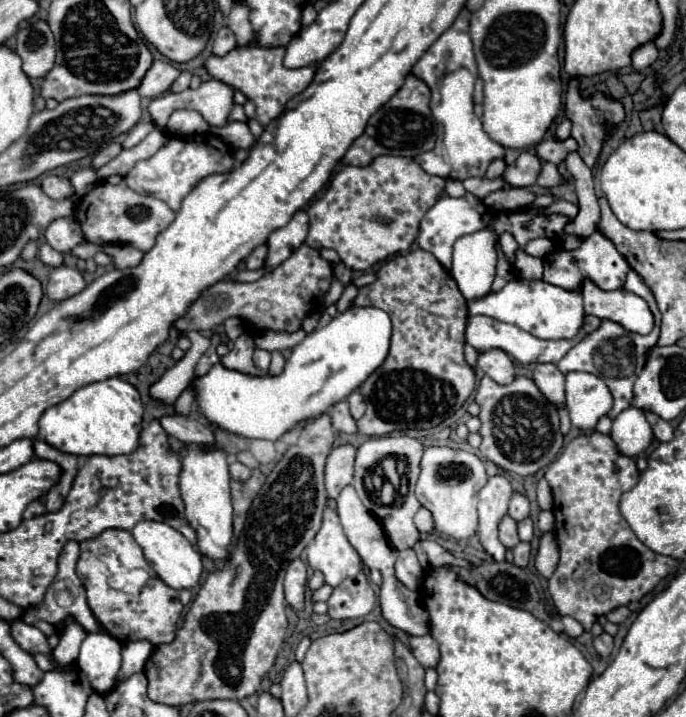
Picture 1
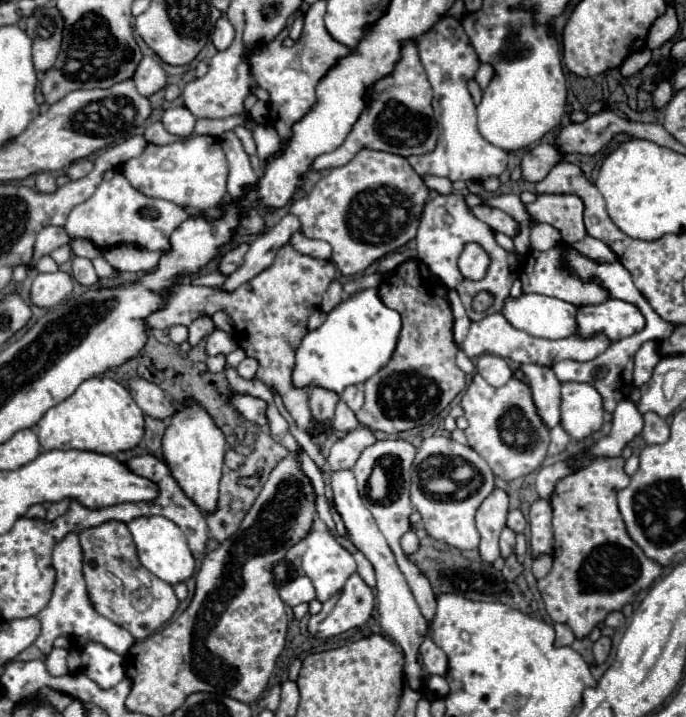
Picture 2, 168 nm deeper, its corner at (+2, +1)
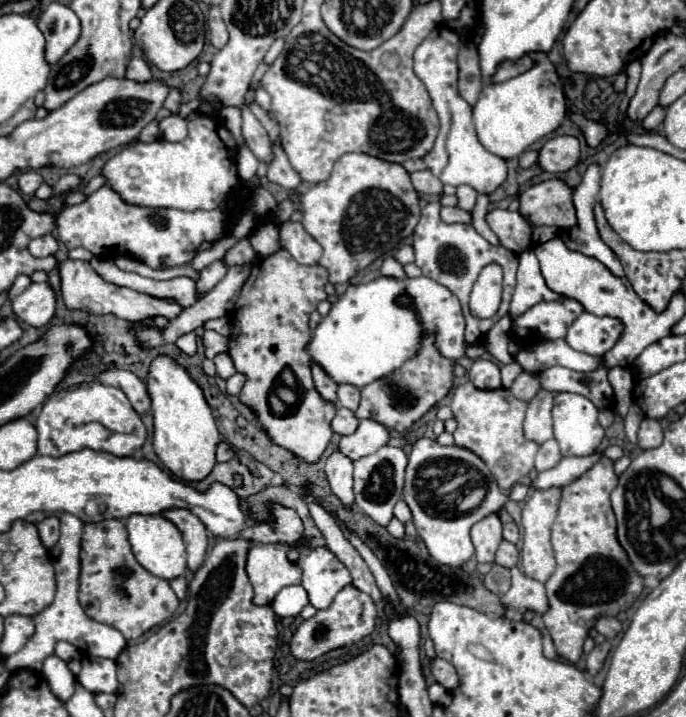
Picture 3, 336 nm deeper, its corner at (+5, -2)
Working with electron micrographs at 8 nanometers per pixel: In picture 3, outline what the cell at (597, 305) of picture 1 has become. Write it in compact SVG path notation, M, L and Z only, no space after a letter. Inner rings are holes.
M584 312L568 328L566 342L574 350L602 358L618 342L620 334L622 334L620 320Z

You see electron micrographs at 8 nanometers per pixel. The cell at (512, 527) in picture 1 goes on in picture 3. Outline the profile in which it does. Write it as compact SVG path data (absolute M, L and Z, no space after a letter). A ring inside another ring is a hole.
M504 540L496 552L496 564L504 568L514 568L518 564L518 548Z

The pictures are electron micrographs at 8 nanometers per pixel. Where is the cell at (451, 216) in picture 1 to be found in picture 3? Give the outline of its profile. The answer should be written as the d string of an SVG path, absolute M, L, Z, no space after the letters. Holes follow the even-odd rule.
M430 202L422 208L422 216L420 222L414 228L412 234L412 246L414 246L414 254L416 254L416 266L422 270L424 276L432 278L434 282L446 286L448 290L452 290L464 310L464 318L466 318L466 344L476 344L478 340L482 340L488 330L508 312L508 304L510 298L514 294L514 286L516 286L516 268L518 268L518 256L510 250L506 250L504 246L492 246L490 242L486 242L474 228L472 224L444 224L440 220L440 202ZM496 262L502 266L504 270L504 294L502 294L502 304L500 304L500 312L496 312L492 318L488 320L480 320L474 318L470 314L468 308L468 298L472 292L472 286L480 274L480 270L490 264Z

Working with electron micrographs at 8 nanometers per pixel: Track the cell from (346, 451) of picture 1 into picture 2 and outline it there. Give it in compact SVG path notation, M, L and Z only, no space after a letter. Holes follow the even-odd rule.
M359 427L355 431L349 431L343 439L335 441L329 455L327 455L327 463L331 467L331 471L343 471L343 469L353 469L357 457L361 455L361 451L369 445L373 445L375 437L371 433L371 429Z

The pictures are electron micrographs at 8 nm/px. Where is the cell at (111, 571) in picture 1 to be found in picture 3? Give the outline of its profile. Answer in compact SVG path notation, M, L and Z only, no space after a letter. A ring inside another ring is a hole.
M104 520L104 522L96 522L96 524L86 524L84 536L82 536L80 560L82 560L82 572L80 572L78 596L80 596L80 604L82 604L84 612L92 620L120 630L126 640L136 640L150 628L168 620L168 606L172 608L172 604L168 604L168 602L172 602L168 598L168 588L170 588L168 580L150 574L136 562L130 542L128 542L126 526L120 520Z

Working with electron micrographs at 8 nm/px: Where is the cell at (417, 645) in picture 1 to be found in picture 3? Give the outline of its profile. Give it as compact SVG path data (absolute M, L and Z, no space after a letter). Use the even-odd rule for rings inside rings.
M440 658L432 660L432 674L434 674L436 682L442 684L444 688L448 688L448 690L454 690L460 684L456 668L446 660L440 660Z

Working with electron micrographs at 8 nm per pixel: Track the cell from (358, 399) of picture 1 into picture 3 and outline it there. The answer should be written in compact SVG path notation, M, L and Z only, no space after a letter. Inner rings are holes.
M340 384L338 386L338 400L340 400L340 406L354 412L360 404L360 388L356 388L352 384Z

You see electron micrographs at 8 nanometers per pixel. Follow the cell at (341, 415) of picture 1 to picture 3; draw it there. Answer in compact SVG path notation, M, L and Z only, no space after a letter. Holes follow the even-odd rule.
M338 408L338 412L336 412L336 416L334 416L334 420L332 420L332 430L336 432L336 434L352 434L356 428L358 428L358 424L360 424L360 420L356 418L356 414L352 412L352 410L348 410L348 408Z

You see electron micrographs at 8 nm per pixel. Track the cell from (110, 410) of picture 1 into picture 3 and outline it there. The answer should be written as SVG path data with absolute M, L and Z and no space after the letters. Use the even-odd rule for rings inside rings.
M89 382L84 386L50 394L36 418L38 454L64 456L84 448L114 456L132 456L146 442L146 428L120 388Z

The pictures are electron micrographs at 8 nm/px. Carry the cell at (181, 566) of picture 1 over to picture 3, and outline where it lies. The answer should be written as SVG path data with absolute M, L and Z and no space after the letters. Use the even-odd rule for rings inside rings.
M132 514L126 518L126 530L130 538L130 546L134 550L136 560L154 576L160 576L164 580L174 580L182 576L186 570L186 548L180 530L166 520L164 516L144 516L144 514Z

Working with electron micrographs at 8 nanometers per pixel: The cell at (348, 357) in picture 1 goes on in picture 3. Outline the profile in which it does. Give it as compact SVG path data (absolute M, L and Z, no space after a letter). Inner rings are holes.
M380 276L372 282L350 284L346 288L312 332L308 352L336 384L362 388L392 374L402 362L418 354L426 334L434 334L434 346L442 356L450 360L464 356L464 316L458 298L446 286L426 276L402 280ZM400 294L410 296L406 308L396 304Z

